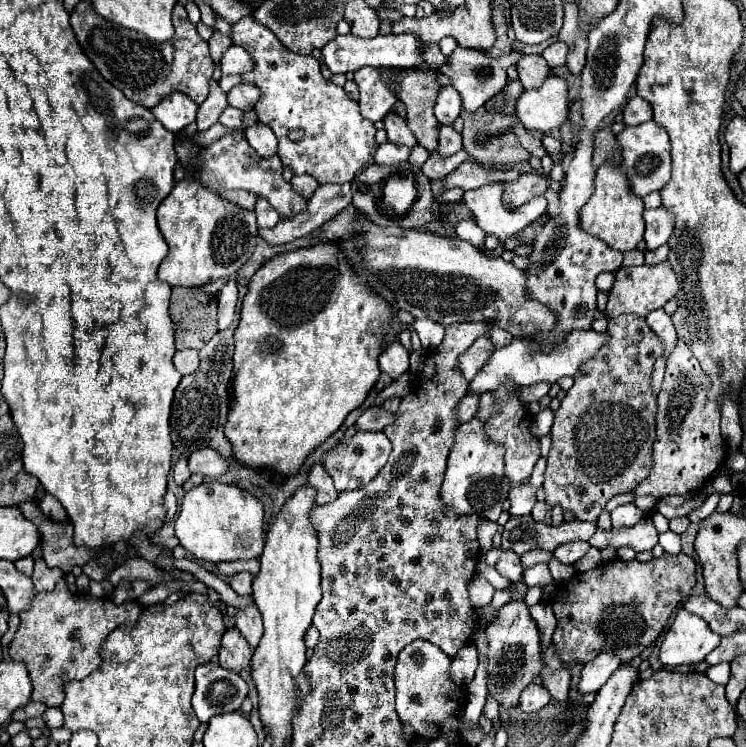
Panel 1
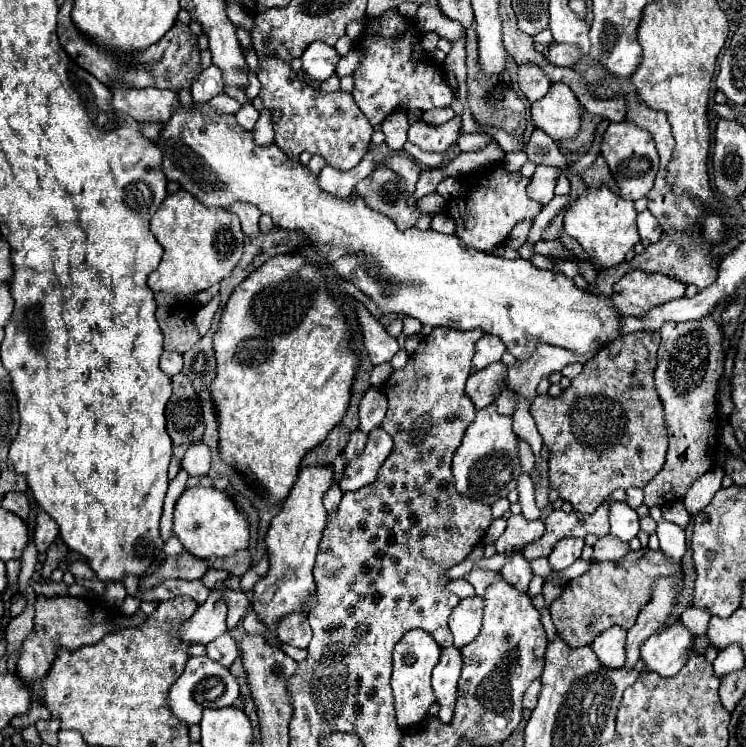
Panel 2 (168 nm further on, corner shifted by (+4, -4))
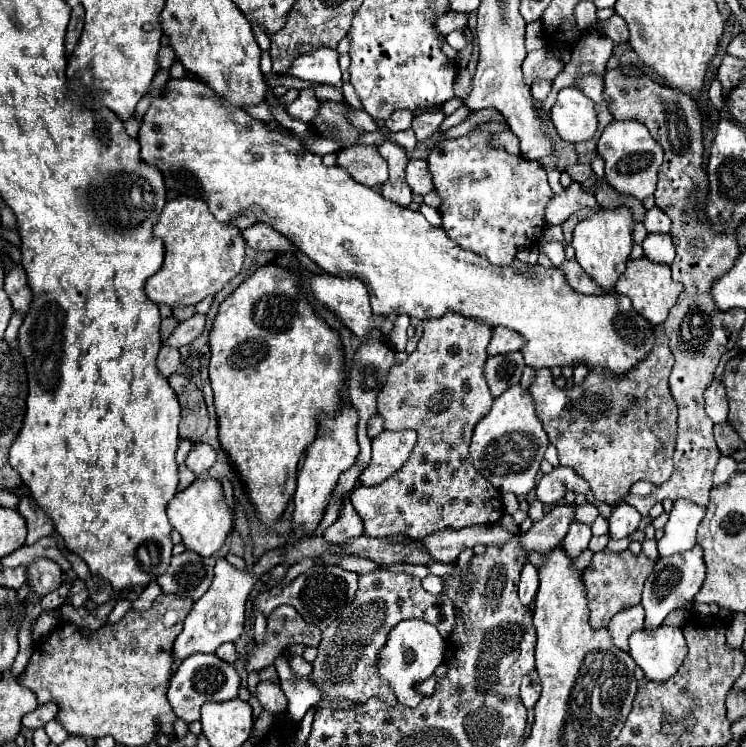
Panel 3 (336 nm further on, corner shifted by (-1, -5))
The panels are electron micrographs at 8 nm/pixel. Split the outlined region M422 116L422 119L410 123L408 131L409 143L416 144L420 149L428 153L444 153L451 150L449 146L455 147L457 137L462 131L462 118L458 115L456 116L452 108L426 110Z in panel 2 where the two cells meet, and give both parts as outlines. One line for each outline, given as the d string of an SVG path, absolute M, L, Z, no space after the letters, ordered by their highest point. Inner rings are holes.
M450 107L445 109L430 109L423 112L422 120L431 125L444 124L444 122L452 120L455 115L455 112Z
M458 115L444 124L436 125L419 119L410 123L408 141L428 153L444 153L451 150L449 146L455 147L460 131L462 131L462 118Z

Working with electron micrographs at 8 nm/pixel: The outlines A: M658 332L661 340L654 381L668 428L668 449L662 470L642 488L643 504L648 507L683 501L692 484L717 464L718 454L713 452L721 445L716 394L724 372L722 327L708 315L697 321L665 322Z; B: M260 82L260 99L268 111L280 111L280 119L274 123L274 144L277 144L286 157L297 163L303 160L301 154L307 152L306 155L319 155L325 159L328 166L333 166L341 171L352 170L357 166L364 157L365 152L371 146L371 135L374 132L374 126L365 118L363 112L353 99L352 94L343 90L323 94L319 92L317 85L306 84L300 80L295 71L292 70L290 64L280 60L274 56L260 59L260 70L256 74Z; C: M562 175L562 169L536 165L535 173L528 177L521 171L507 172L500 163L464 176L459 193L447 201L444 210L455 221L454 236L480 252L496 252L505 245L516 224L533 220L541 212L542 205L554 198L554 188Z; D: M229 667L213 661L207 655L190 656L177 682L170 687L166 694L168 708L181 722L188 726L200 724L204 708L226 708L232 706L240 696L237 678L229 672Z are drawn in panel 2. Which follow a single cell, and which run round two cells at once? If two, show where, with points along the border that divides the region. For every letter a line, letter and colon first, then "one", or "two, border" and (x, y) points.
A: one
B: one
C: two, border (530, 177), (526, 191), (531, 197), (542, 204)
D: one

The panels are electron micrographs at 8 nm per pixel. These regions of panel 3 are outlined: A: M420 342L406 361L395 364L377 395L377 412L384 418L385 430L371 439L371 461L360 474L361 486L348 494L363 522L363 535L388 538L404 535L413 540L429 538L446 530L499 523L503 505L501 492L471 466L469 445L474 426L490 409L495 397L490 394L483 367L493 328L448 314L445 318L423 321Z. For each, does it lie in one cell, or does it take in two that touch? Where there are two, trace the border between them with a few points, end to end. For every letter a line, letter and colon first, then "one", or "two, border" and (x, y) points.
A: two, border (385, 430), (411, 429), (416, 440), (393, 475), (372, 486), (361, 486)

